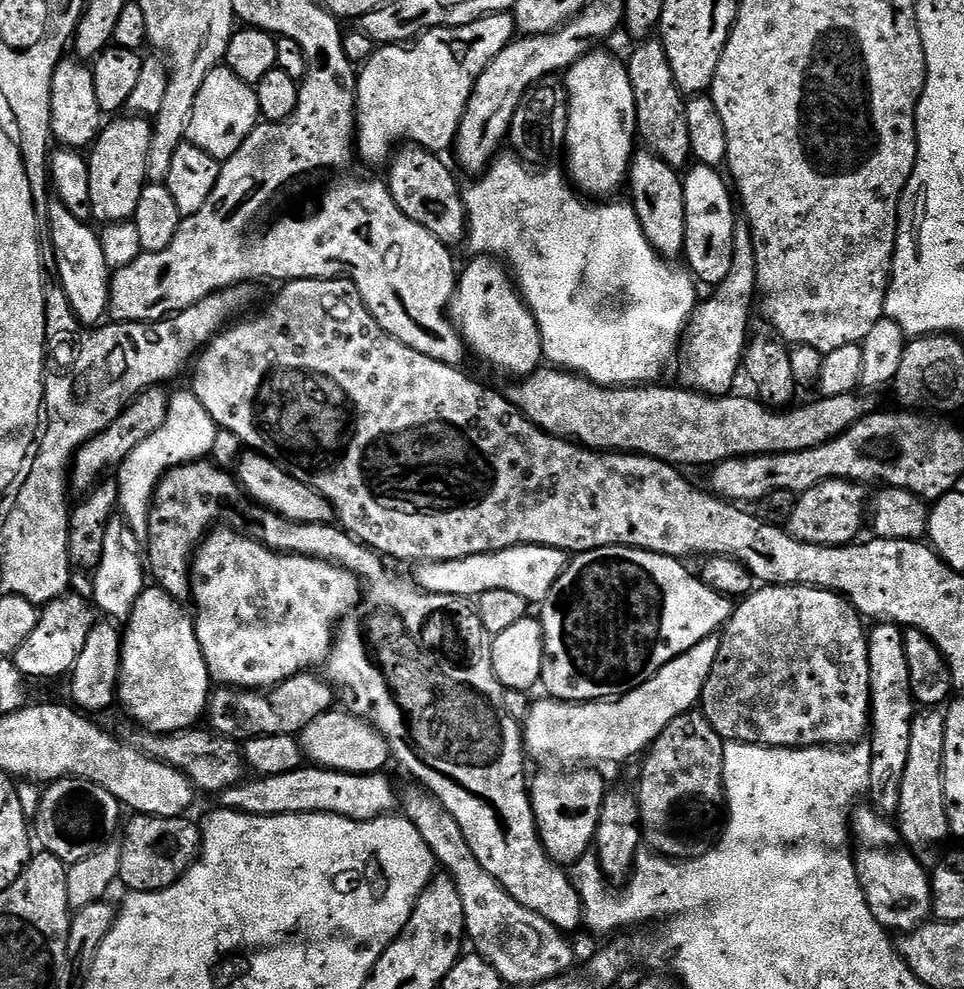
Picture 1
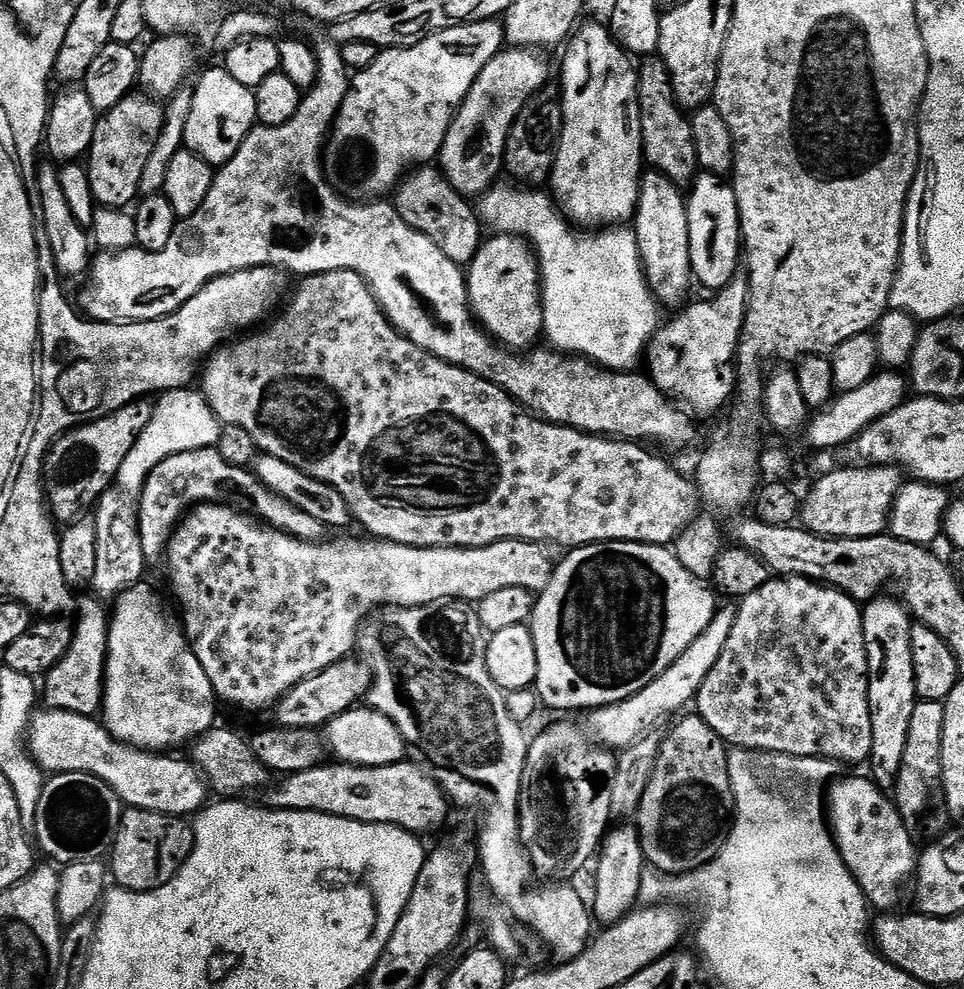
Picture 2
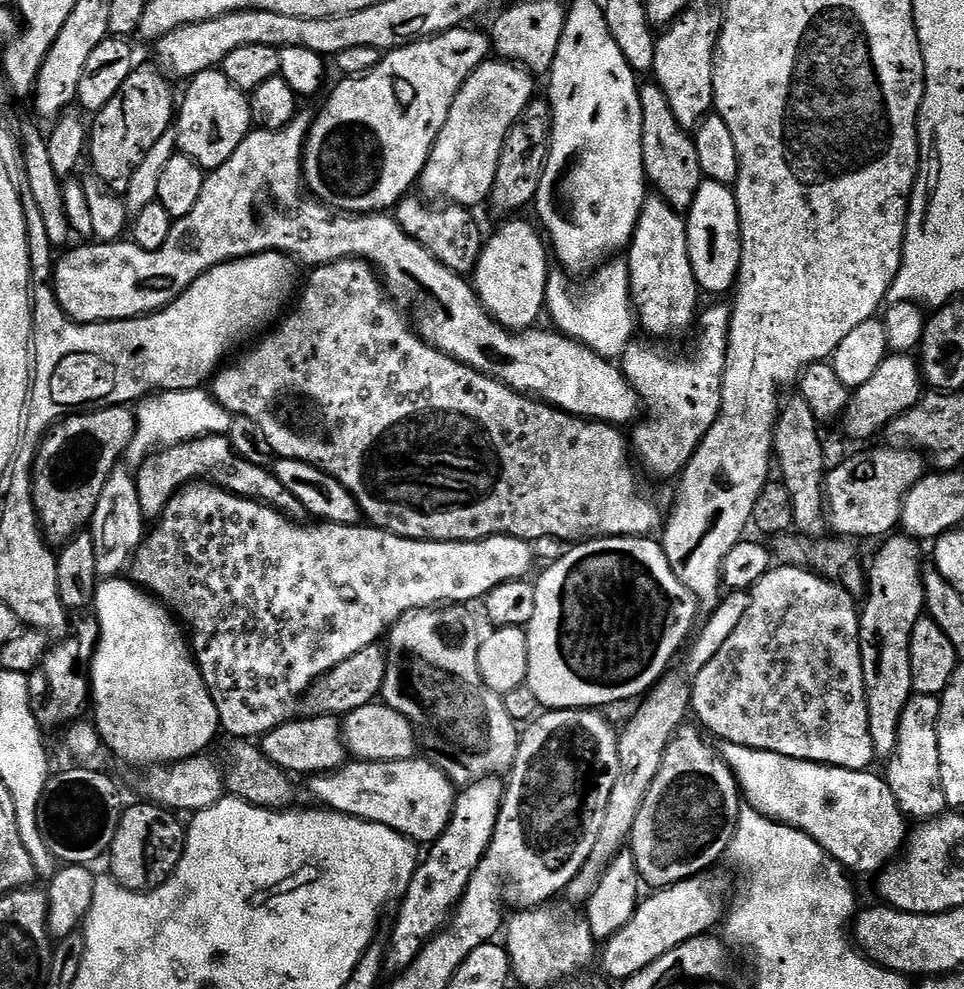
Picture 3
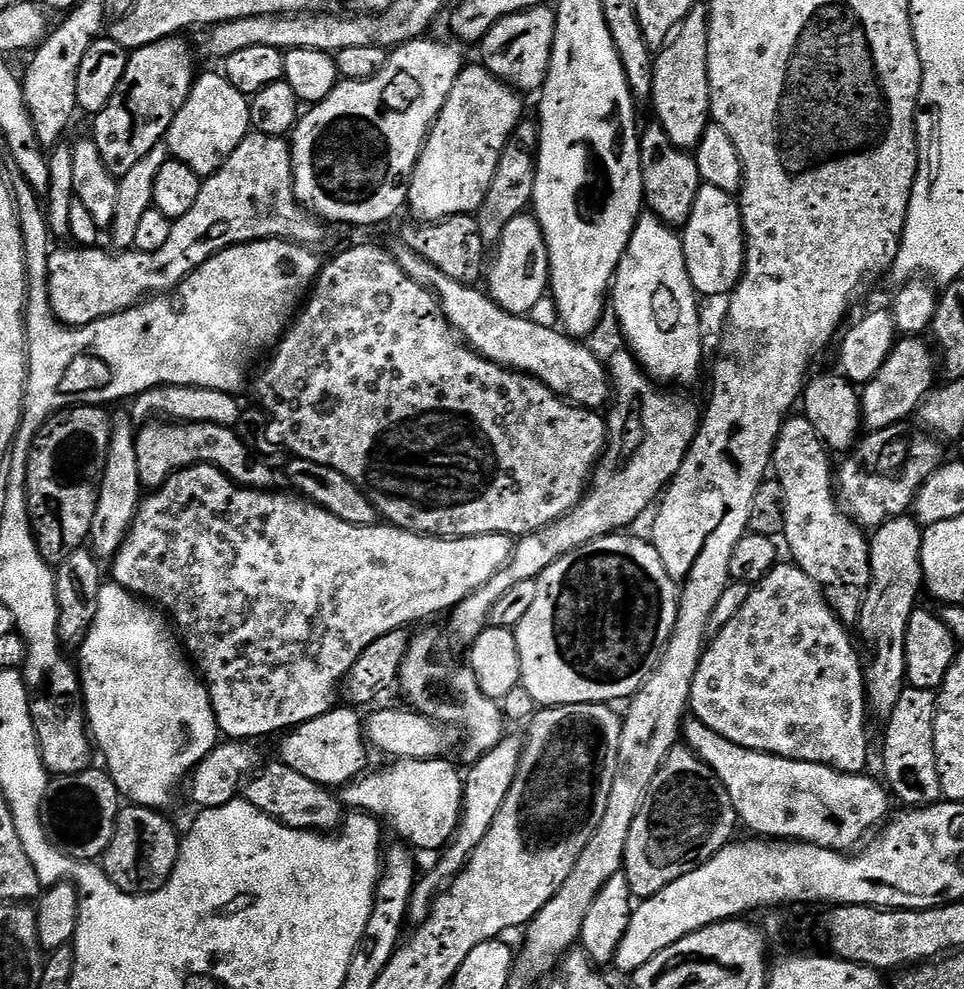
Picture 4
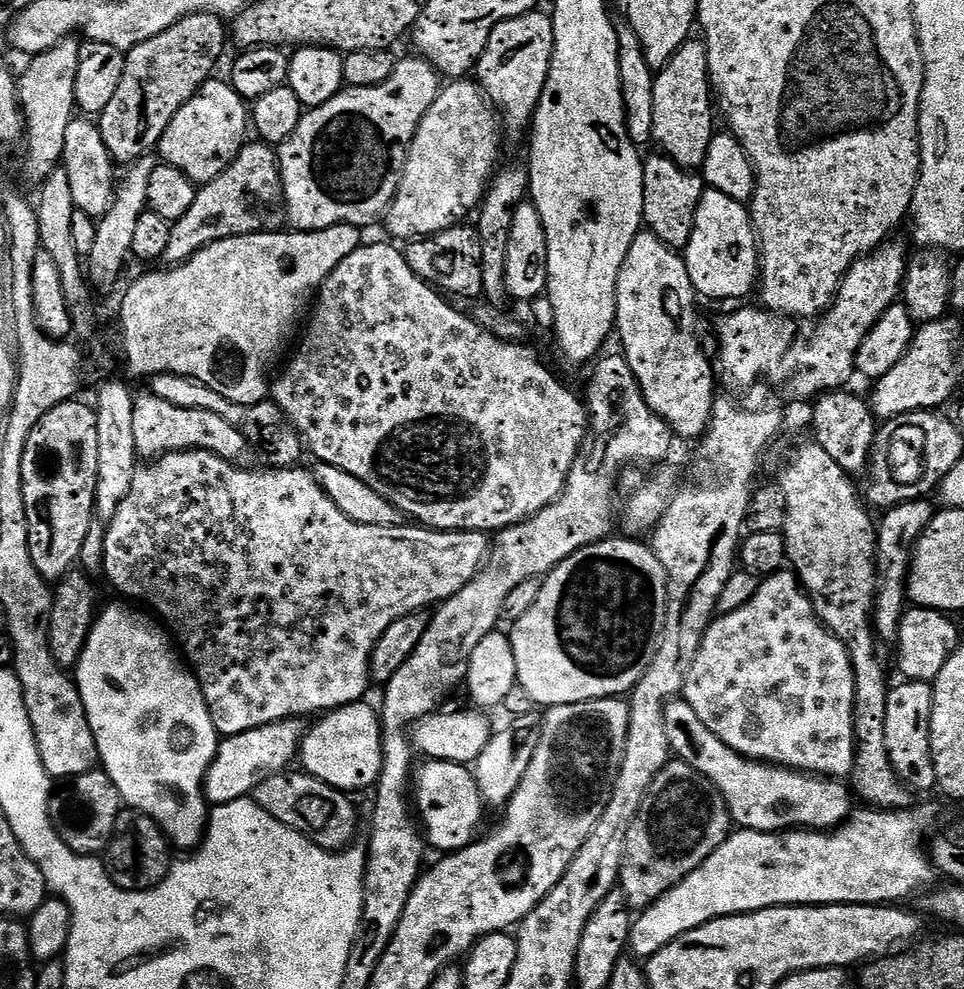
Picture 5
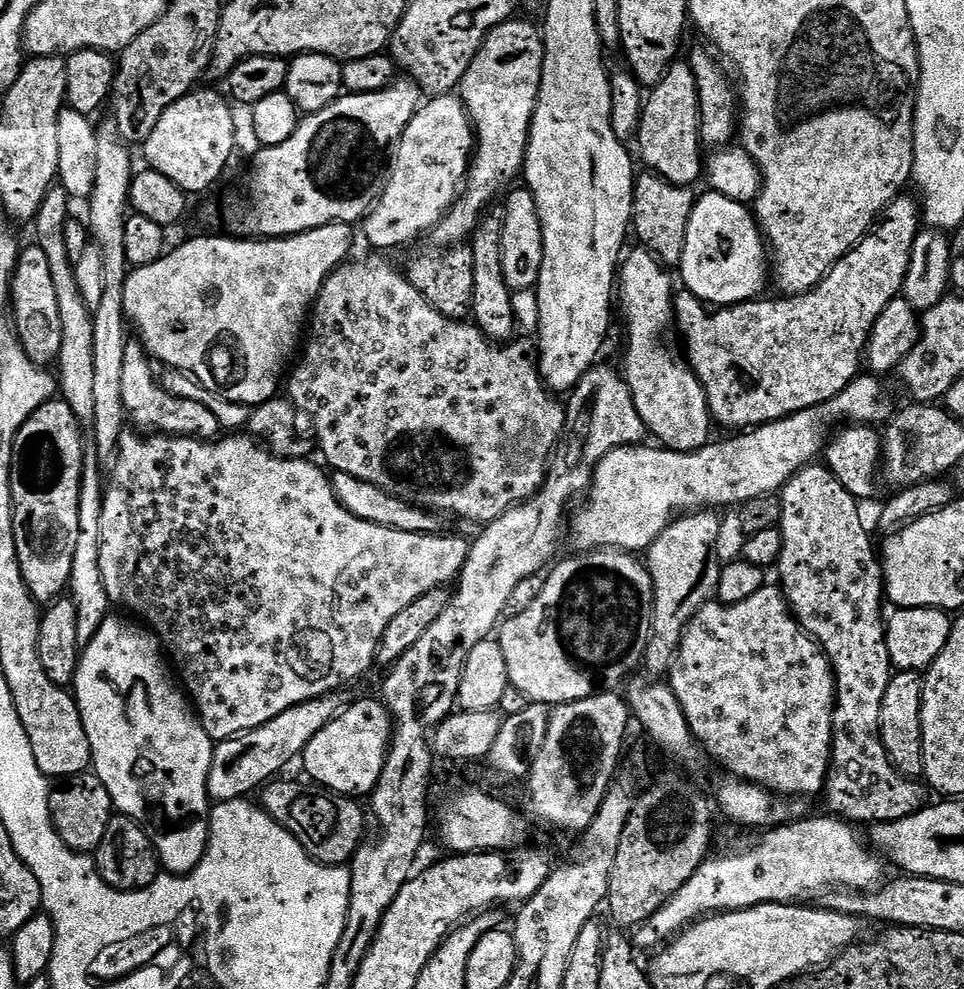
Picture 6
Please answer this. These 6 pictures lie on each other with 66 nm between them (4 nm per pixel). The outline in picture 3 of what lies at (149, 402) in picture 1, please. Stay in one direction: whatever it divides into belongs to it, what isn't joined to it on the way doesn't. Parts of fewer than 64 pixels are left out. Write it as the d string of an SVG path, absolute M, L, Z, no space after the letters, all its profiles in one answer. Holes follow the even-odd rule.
M131 407L96 408L83 414L64 417L40 441L36 460L32 463L32 501L36 507L36 517L40 520L40 530L49 545L69 544L79 532L91 525L98 498L102 498L102 486L106 486L106 478L110 478L112 471L121 463L134 438L135 428L136 413Z

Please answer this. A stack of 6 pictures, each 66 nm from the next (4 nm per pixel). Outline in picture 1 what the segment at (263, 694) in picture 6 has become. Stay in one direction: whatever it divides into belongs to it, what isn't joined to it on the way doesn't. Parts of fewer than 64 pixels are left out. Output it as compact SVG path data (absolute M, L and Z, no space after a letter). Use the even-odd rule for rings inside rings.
M223 526L209 531L208 535L200 541L200 547L196 549L192 558L190 575L192 577L192 594L190 600L191 603L196 603L194 625L196 627L198 646L204 655L209 677L217 685L226 688L269 690L280 685L284 680L300 674L302 670L315 669L315 664L323 665L328 659L328 653L332 650L334 629L356 607L362 598L362 588L358 583L358 578L353 572L348 571L348 569L342 568L338 564L332 564L329 560L319 560L317 556L298 556L276 552L273 548L267 548L266 545L259 544L257 540L251 540L248 536L243 536L242 533L235 532L233 528ZM537 544L510 546L506 550L474 554L470 558L458 558L450 562L416 564L414 584L421 592L461 598L475 598L486 590L510 590L511 593L526 598L529 606L539 606L550 594L554 582L558 582L558 578L564 573L569 559L569 553L560 548Z

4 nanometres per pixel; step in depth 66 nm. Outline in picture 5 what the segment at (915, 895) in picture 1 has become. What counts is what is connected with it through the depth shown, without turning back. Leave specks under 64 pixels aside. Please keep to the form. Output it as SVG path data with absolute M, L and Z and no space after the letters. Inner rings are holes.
M677 698L669 703L664 713L666 738L671 755L698 770L726 798L733 825L759 832L787 832L789 830L831 830L839 828L853 815L853 793L847 783L836 778L825 778L791 768L749 760L738 754L713 734L694 714L694 706Z

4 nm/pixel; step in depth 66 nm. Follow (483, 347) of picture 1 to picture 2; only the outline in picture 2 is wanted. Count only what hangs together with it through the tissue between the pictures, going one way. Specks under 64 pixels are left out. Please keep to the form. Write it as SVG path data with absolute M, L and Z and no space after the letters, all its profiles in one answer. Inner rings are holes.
M496 234L491 238L481 243L478 254L467 265L468 306L476 323L495 343L509 350L531 349L544 330L540 265L533 249L521 237Z

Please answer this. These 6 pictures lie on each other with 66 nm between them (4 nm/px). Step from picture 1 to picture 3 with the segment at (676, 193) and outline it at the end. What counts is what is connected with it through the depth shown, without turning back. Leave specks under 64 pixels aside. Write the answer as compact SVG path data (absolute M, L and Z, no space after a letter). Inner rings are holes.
M648 194L644 197L644 205L632 235L632 242L626 249L628 266L628 288L632 292L632 307L638 313L638 324L652 336L676 334L684 331L697 319L696 303L702 297L702 289L694 278L694 270L690 262L688 249L688 226L685 217L674 211L667 200L659 194Z

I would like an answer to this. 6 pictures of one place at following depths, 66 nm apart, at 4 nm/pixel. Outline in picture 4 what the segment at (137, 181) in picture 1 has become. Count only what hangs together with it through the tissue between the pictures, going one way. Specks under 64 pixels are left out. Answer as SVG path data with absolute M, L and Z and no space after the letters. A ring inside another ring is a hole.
M177 34L135 49L128 57L126 74L122 74L114 98L110 98L101 112L95 113L94 139L98 154L102 154L102 162L106 162L113 176L124 176L126 170L133 168L144 155L154 150L154 146L161 144L178 110L182 110L198 75L192 48L184 39L183 35Z

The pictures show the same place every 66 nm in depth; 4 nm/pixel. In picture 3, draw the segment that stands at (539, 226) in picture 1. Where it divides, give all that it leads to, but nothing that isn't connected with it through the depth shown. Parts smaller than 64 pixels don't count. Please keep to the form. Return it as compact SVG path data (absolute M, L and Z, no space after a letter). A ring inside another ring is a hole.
M623 259L615 260L595 269L591 277L592 284L586 285L580 293L568 289L569 277L563 271L553 271L548 278L548 292L554 292L554 300L546 301L547 315L552 315L552 320L556 323L553 325L558 326L559 331L571 340L594 349L599 356L609 358L624 355L625 348L633 343L632 331L637 331L638 328L632 307L632 292L628 288L627 263ZM575 316L580 317L575 320Z

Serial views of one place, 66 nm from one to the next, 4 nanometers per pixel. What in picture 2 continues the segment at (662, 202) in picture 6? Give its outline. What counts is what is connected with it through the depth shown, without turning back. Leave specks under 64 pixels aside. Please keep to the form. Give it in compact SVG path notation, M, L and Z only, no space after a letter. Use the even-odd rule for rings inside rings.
M648 58L641 64L644 65L639 65L636 73L636 97L647 167L670 178L670 182L676 184L677 188L687 189L696 179L700 168L692 141L692 121L686 115L685 109L676 103L664 63L659 58Z

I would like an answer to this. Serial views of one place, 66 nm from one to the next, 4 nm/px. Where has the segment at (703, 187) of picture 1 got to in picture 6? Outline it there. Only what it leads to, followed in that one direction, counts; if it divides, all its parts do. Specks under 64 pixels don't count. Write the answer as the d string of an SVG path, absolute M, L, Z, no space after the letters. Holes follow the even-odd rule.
M711 190L705 192L705 196L701 195L697 199L690 214L690 226L686 230L686 250L682 254L682 262L678 265L678 276L680 272L681 278L684 279L683 287L709 306L727 306L742 304L745 300L755 300L763 293L760 291L764 288L764 267L767 264L769 267L770 264L762 229L755 215L745 205Z

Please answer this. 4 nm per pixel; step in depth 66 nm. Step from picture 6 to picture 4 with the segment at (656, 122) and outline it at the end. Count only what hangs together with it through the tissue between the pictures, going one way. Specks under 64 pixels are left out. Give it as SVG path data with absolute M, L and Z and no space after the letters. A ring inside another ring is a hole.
M697 6L684 19L672 39L659 49L655 57L654 82L651 107L656 107L655 119L670 134L670 140L685 150L694 150L710 127L710 78L708 77L708 27L707 7Z

